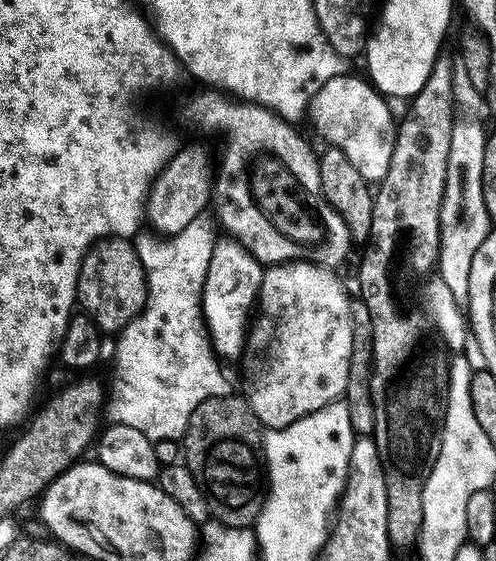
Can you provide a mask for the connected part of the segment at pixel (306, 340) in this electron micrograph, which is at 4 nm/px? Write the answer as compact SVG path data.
M293 261L290 263L278 263L269 266L264 272L260 282L260 294L254 304L254 318L246 331L246 338L243 341L242 354L239 356L240 375L244 378L242 394L248 400L250 409L258 417L258 421L268 429L285 427L318 409L322 409L327 403L335 403L348 390L348 370L352 360L352 303L340 284L340 279L335 275L335 270L322 267L319 263L307 261Z

